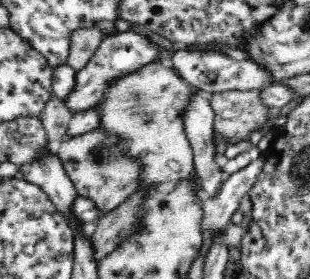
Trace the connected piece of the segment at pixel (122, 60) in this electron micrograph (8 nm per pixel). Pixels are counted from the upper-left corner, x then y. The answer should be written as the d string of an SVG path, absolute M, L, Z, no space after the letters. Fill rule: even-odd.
M129 30L106 37L92 58L89 59L89 62L75 72L74 86L72 86L70 94L63 98L67 111L71 116L74 116L74 114L80 114L80 112L86 112L86 110L93 108L96 103L100 102L101 94L106 90L110 80L114 80L122 74L136 72L137 68L140 68L143 64L158 59L158 53L156 53L154 46L158 47L158 45L144 39L142 35Z

